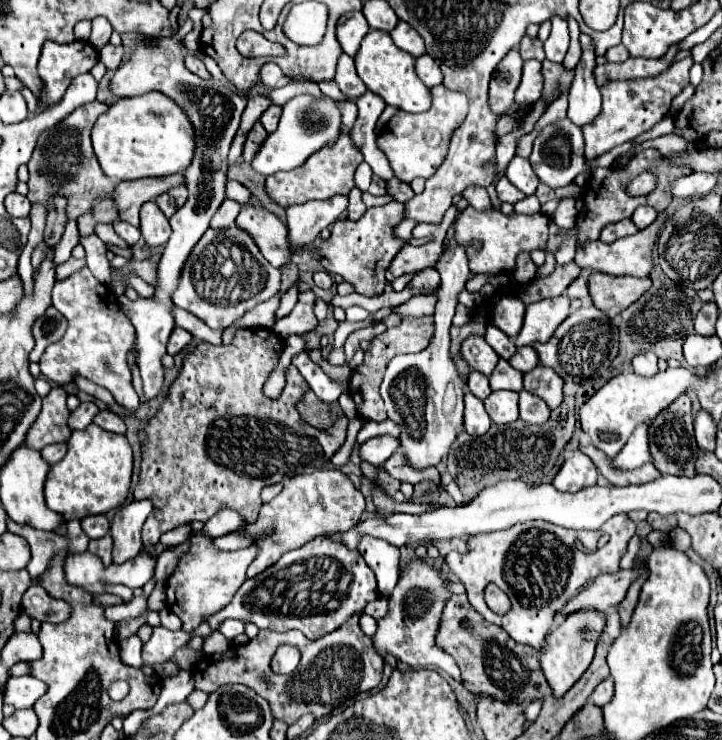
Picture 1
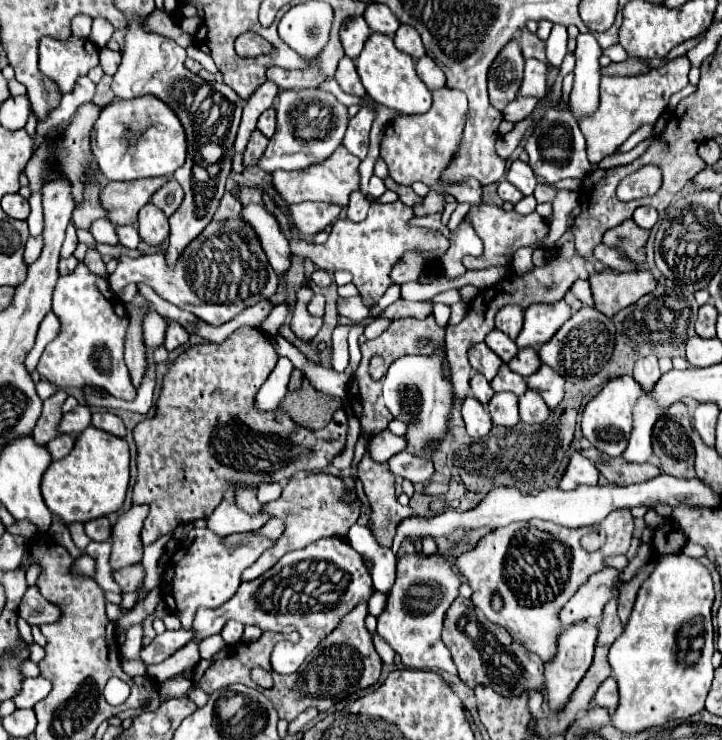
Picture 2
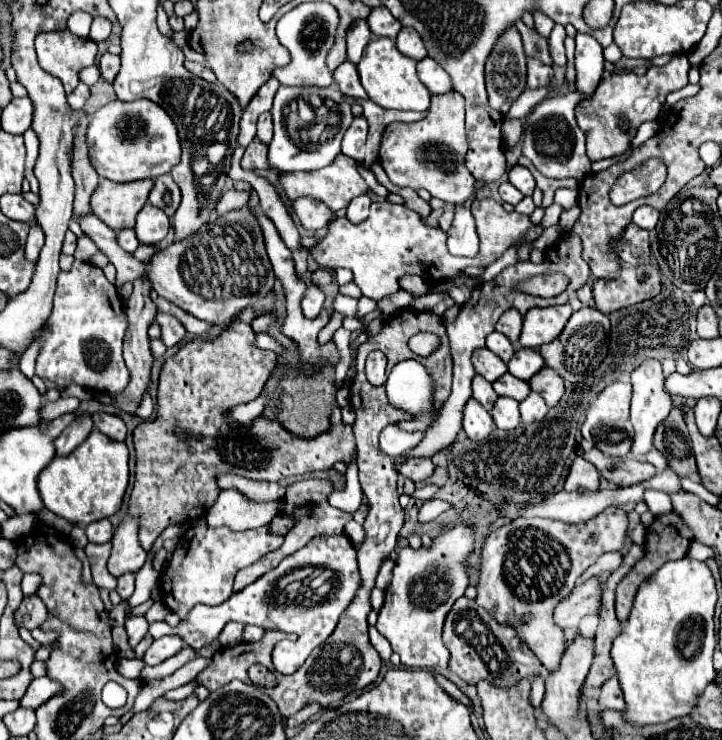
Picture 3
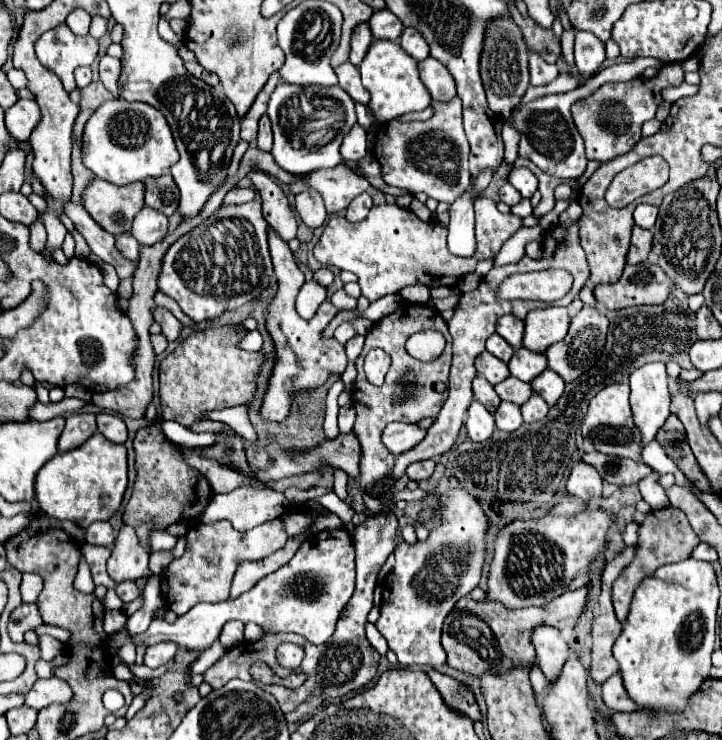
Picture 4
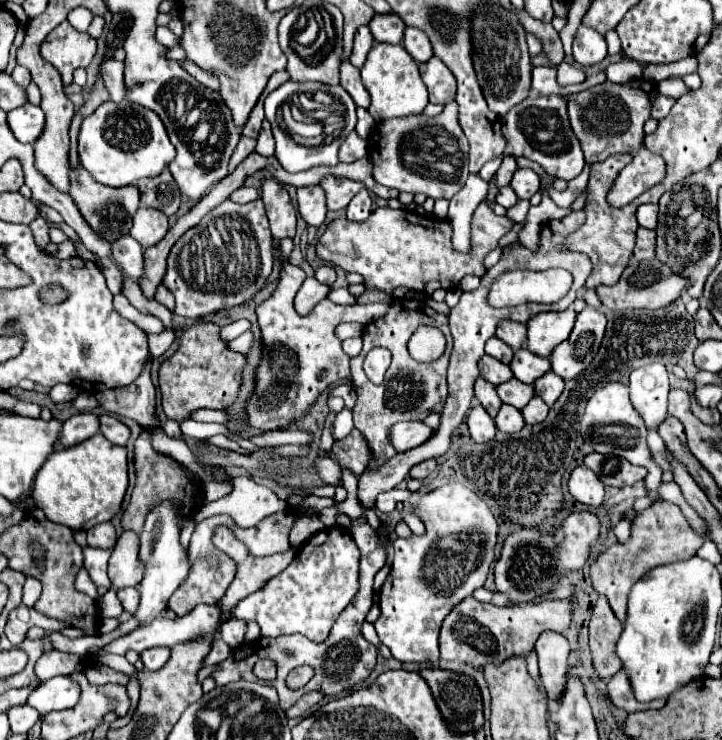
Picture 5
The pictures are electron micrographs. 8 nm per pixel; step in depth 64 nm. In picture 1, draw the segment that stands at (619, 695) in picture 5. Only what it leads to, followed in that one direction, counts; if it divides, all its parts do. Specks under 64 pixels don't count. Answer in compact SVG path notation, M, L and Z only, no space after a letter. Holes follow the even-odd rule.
M606 678L600 686L596 686L596 690L592 692L590 700L596 706L604 706L604 704L608 704L612 700L612 696L614 696L614 682L612 682L612 678Z

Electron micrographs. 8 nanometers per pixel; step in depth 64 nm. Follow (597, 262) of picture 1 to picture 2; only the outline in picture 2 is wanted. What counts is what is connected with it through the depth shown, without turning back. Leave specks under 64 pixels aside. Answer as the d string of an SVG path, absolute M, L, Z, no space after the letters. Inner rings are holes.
M604 244L596 246L594 256L596 256L600 262L604 262L608 268L616 270L616 272L632 272L632 270L640 268L640 266L628 262L628 258L624 258L616 248L608 248L608 246L604 246Z

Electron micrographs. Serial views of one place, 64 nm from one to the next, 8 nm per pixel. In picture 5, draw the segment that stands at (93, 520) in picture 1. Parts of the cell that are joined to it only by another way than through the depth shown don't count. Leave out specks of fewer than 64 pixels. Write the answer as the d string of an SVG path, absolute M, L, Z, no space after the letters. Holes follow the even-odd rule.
M110 522L98 524L92 530L88 530L88 544L90 546L112 550L116 546L116 540L118 540L118 536L116 536L116 530Z

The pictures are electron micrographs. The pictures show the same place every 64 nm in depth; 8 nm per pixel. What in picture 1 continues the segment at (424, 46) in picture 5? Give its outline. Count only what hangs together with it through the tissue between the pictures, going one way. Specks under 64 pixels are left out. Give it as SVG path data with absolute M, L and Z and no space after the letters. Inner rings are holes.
M398 22L398 26L390 32L390 36L400 50L412 54L414 58L424 54L424 40L422 40L422 36L418 36L418 32L410 24Z

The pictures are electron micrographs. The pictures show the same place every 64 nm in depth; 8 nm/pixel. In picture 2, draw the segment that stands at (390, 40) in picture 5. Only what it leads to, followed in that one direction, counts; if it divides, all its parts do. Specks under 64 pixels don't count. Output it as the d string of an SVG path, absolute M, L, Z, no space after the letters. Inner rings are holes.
M368 4L364 20L368 22L368 26L370 26L372 32L386 34L386 36L394 36L396 28L400 26L400 22L396 20L396 16L384 4Z

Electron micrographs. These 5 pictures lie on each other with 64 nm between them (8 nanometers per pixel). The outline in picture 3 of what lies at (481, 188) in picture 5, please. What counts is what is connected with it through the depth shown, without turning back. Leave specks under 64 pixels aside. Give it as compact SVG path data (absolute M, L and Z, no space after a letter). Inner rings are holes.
M454 206L454 222L448 230L448 250L452 256L474 257L479 252L479 238L474 216L466 206Z

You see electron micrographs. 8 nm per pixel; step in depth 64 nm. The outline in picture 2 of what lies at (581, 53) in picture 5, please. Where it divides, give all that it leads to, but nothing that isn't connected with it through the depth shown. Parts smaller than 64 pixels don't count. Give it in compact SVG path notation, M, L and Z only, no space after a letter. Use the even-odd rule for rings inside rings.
M580 33L576 38L576 68L574 88L570 94L570 106L576 118L590 116L598 108L598 84L600 84L600 56L602 48L591 33Z

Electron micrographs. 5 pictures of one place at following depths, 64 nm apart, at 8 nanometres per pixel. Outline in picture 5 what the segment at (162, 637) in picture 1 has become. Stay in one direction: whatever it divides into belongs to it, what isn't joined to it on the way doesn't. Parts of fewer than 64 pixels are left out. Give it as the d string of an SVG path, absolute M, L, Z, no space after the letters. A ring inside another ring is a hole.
M150 648L150 650L144 650L140 658L146 670L160 670L170 658L170 648Z

